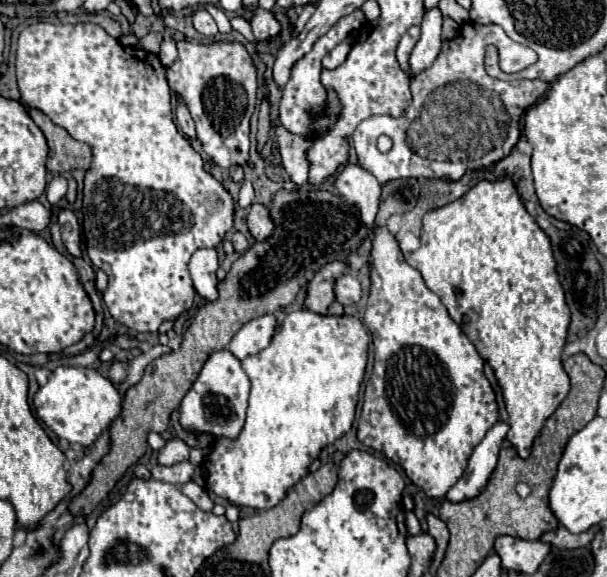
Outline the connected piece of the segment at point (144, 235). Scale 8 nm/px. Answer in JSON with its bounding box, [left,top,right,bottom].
[16,22,234,332]

